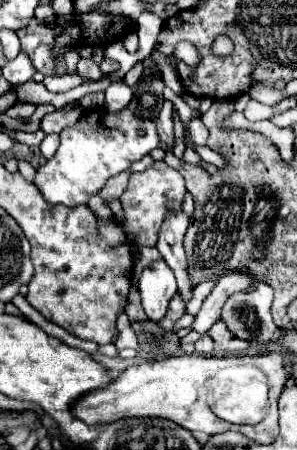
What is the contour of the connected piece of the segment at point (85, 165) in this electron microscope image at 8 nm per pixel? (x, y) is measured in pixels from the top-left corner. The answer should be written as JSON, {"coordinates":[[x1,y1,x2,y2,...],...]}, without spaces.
{"coordinates":[[128,107,118,113,108,113,104,109,92,111,60,133,60,147,56,155,48,159,44,167,38,167,34,183,50,205,62,203,66,207,76,207,88,203,90,193,100,191,112,175,128,169,158,145,160,137,156,121,142,119]]}

